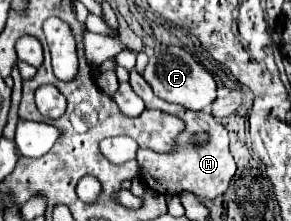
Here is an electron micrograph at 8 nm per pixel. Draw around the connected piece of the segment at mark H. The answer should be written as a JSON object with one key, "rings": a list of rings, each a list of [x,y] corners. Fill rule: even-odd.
{"rings":[[[136,70],[130,72],[130,86],[144,100],[146,108],[156,108],[156,110],[164,110],[164,112],[176,114],[180,118],[186,118],[186,126],[188,126],[186,140],[180,140],[178,150],[172,154],[138,150],[140,176],[144,180],[144,184],[148,184],[148,188],[152,188],[154,192],[160,192],[160,194],[192,192],[200,200],[214,200],[214,198],[222,196],[236,172],[236,162],[228,148],[228,130],[224,126],[220,126],[212,118],[210,112],[192,112],[192,110],[186,110],[182,106],[176,106],[176,104],[170,104],[170,102],[158,98],[150,90],[148,82]],[[190,134],[192,134],[192,140],[190,140]]]}

